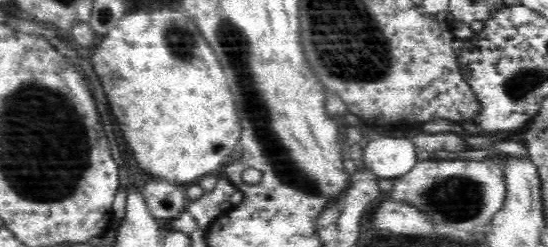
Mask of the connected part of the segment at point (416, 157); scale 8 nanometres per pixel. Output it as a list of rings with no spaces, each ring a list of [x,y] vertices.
[[[373,136],[364,144],[362,160],[383,178],[403,177],[423,159],[416,143],[404,136]]]

